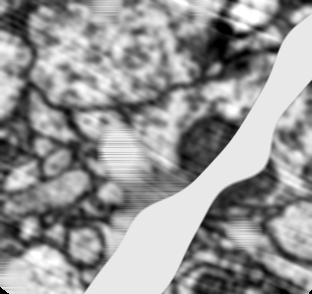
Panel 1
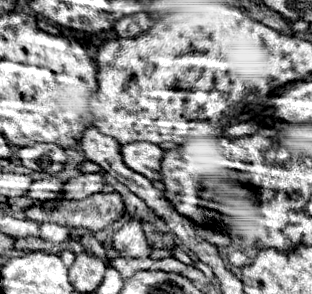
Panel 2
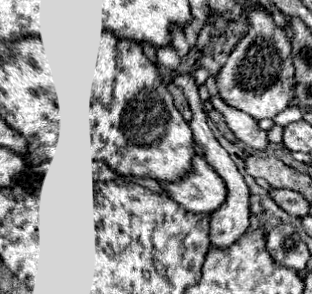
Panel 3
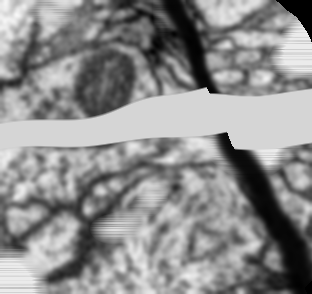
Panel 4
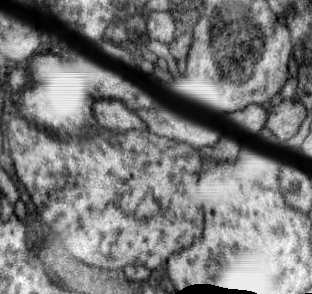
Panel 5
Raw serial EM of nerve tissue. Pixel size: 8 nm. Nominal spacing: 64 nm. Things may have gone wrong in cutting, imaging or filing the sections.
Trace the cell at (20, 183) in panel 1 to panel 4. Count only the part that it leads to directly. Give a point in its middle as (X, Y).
(259, 78)

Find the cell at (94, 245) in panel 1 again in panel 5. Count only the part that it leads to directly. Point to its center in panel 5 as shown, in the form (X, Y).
(285, 120)

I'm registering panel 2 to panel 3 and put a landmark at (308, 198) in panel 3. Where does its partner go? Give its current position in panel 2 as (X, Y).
(58, 204)

